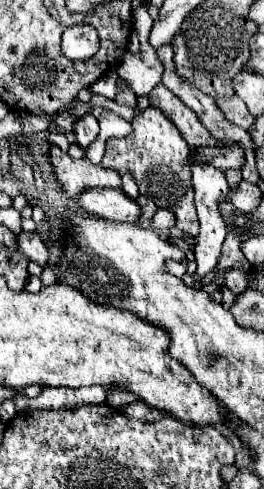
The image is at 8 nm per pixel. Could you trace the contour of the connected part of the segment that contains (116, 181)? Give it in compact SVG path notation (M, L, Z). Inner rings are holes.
M57 146L49 148L49 162L55 168L55 180L67 198L75 198L87 186L121 186L121 178L115 170L105 170L101 164L95 166L85 158L75 160Z

